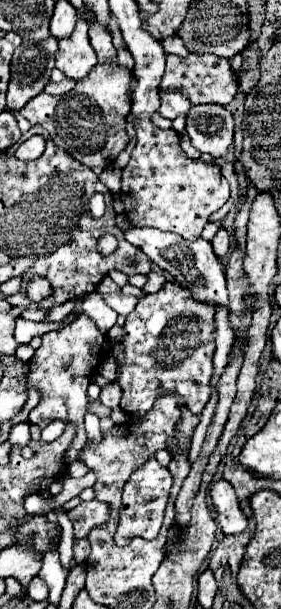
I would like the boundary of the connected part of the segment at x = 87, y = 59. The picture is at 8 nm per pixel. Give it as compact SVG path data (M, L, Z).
M80 18L76 22L76 30L72 32L72 36L60 40L56 68L60 68L72 80L82 80L96 64L98 60L88 40L88 22Z

